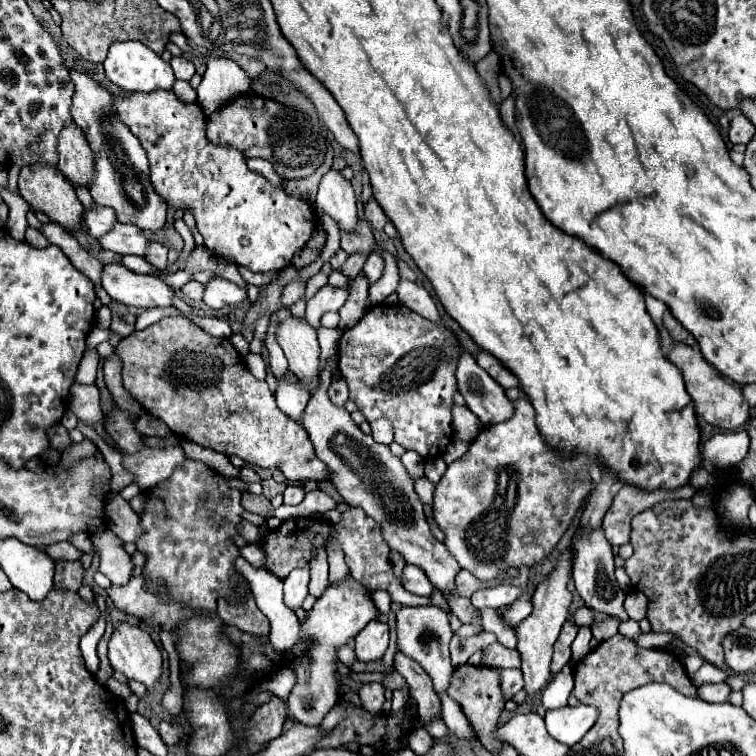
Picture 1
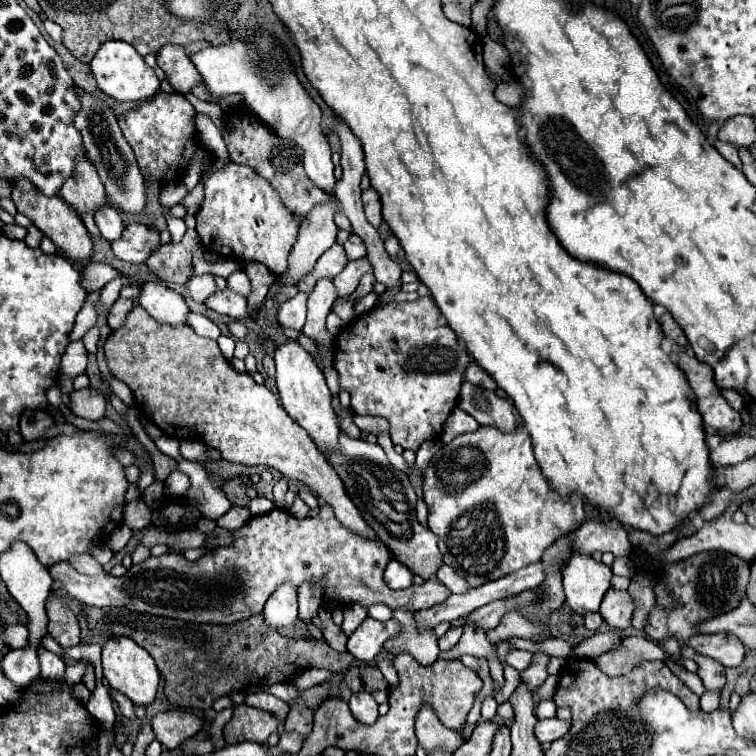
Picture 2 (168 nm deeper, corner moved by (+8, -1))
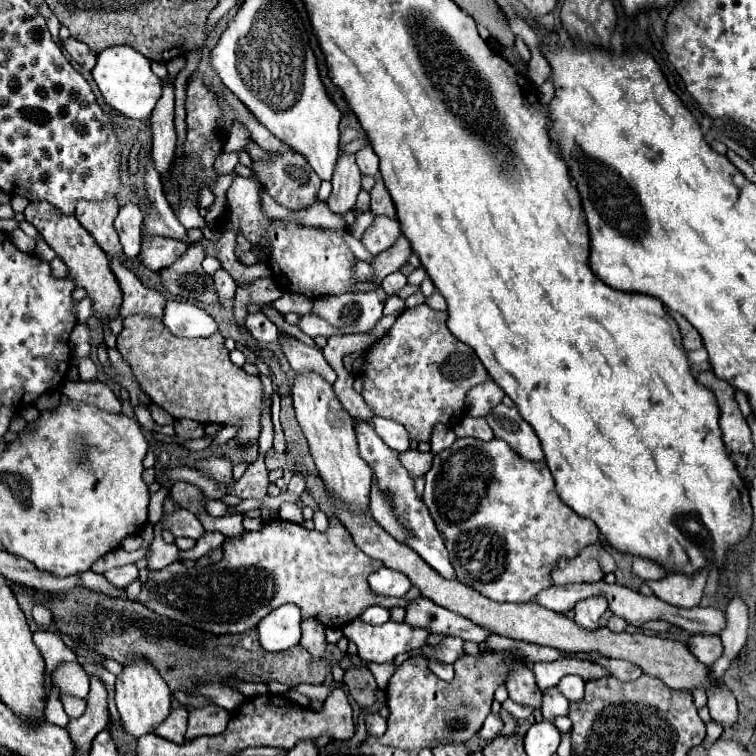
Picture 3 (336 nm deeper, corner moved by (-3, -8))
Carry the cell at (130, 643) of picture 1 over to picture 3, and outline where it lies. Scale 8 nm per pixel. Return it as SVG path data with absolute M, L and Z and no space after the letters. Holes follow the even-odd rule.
M131 660L131 664L123 666L123 672L117 676L117 694L115 694L117 710L121 714L123 728L135 738L153 732L153 728L169 716L171 710L171 690L161 680L159 670L147 660Z

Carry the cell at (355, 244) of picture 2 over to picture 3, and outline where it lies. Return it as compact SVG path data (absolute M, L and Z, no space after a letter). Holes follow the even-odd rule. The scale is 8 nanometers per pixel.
M377 216L373 224L367 228L367 232L363 234L361 242L369 254L377 256L379 252L385 252L387 248L391 248L391 244L395 244L399 236L401 236L401 228L395 218Z

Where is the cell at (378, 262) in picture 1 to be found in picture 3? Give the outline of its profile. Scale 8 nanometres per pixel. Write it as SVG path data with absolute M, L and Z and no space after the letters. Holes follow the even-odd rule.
M381 286L365 294L351 294L351 302L345 302L345 294L321 296L315 298L315 312L345 334L369 332L383 316L383 300Z

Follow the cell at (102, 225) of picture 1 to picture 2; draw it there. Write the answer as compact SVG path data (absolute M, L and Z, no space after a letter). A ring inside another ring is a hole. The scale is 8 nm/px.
M104 205L104 209L100 209L100 213L94 215L94 221L96 221L96 225L106 241L120 239L124 229L126 229L122 211L116 207L110 207L110 205Z

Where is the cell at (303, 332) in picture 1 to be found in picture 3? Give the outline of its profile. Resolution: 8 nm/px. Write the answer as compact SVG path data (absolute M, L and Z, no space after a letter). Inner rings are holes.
M301 372L295 376L291 386L291 398L297 414L297 422L311 446L311 456L319 470L319 476L325 482L325 488L331 490L337 498L345 500L353 510L365 510L369 504L369 488L373 480L371 468L363 464L357 444L353 418L341 406L339 398L333 392L333 384L329 384L323 376L315 372Z

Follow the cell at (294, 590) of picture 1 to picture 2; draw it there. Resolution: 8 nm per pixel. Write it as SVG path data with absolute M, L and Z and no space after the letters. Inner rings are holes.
M280 585L276 593L266 601L264 605L264 623L272 631L288 633L296 627L298 623L298 605L296 605L296 589L290 585Z

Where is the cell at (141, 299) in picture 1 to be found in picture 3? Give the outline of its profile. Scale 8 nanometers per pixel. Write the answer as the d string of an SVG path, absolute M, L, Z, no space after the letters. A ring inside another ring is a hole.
M179 300L165 304L161 320L173 336L181 338L207 338L217 330L215 320L205 310Z

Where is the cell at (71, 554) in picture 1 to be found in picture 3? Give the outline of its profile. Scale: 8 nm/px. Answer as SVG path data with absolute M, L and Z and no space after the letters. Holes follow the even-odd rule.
M129 564L129 566L113 568L113 570L107 570L103 576L107 578L107 582L115 584L117 588L125 588L125 586L129 586L137 578L137 566Z

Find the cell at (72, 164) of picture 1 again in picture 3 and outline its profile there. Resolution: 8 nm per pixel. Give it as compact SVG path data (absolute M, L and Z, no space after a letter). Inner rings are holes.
M115 196L107 200L93 202L93 200L79 200L75 208L77 220L87 228L87 232L97 240L97 244L107 252L107 256L123 258L123 250L119 244L119 236L113 228L113 220L119 212L119 204Z

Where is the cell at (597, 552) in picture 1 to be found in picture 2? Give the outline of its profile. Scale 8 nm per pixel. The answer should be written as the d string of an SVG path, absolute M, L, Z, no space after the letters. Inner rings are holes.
M572 555L568 565L562 569L566 605L576 615L598 611L604 593L610 587L612 569L592 557Z

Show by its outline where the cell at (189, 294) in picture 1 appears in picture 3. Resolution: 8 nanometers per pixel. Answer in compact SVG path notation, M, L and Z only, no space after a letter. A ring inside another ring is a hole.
M217 270L213 274L213 282L215 282L215 290L217 290L217 296L219 296L219 302L233 300L237 284L233 282L233 278L225 270Z

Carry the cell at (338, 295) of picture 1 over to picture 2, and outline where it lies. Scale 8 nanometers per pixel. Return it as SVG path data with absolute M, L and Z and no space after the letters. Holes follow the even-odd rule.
M366 257L362 259L356 259L356 261L350 261L346 265L346 269L334 279L334 285L338 289L338 297L346 297L350 293L354 293L354 289L358 287L358 281L364 273L370 273L372 271L372 265Z

